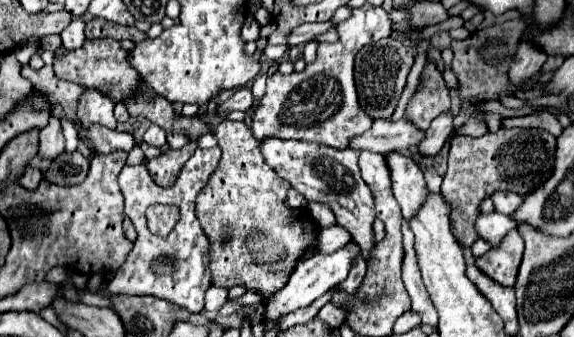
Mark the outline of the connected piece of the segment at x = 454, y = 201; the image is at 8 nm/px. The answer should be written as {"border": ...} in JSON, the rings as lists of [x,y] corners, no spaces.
{"border":[[[500,128],[496,134],[470,138],[456,134],[448,154],[448,172],[442,182],[442,196],[450,204],[450,224],[458,244],[472,246],[478,236],[474,220],[480,214],[480,202],[498,190],[516,192],[520,196],[540,186],[554,166],[556,138],[546,130],[536,128]]]}

